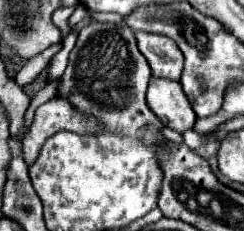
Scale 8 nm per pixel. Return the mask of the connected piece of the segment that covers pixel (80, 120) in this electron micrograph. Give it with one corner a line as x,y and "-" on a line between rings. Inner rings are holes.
52,98
36,110
36,118
22,140
22,152
26,166
32,166
42,144
58,130
72,130
78,134
92,134
102,130
102,126
88,116
78,114
66,100

